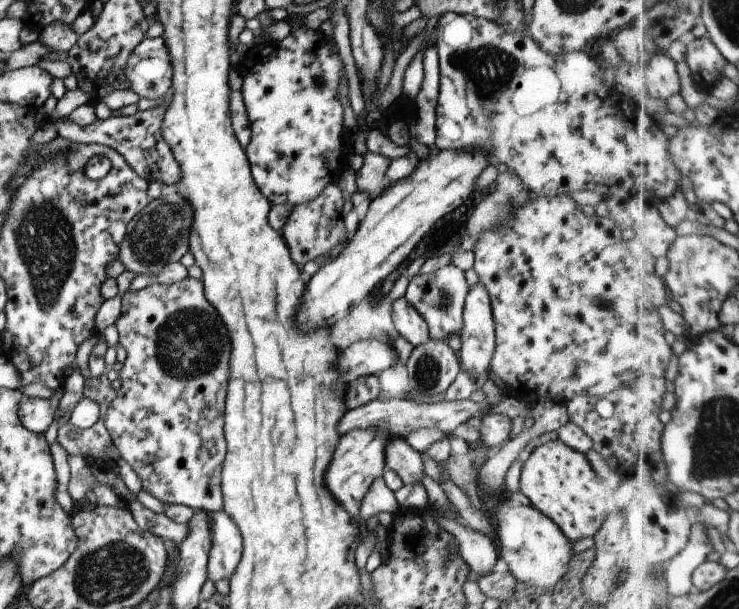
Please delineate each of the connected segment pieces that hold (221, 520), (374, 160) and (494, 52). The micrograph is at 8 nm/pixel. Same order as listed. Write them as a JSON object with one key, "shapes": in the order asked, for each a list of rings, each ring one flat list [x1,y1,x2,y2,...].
{"shapes":[[[225,511,209,512,211,550,207,555,206,578,211,582,231,578,241,558,242,540,237,526]],[[366,151,362,156,362,165,355,172,356,190,365,192,367,203,371,198,379,196,383,192,383,183,385,183,385,170,389,166,389,159,382,155]],[[443,12,439,16,435,24,433,40,435,42,432,51,437,55,439,71,434,120,434,148,449,148,463,150,463,152,483,151,486,156,489,156,489,165,505,164,506,170,513,172,530,195,535,197,567,196,581,190,594,190,599,192,603,198,610,200,619,196,627,204,631,186,639,188,639,192,649,192,655,190,655,186,659,186,661,201,678,191,679,184,677,182,681,180,682,174,681,170,675,166,669,152,671,125,660,116,654,106,638,98,627,87,607,88,601,80,602,71,599,66,582,51,551,56,548,52,543,52,527,34,523,36,521,32,505,32,501,26,497,26,497,23,485,20,485,18,455,12]]]}

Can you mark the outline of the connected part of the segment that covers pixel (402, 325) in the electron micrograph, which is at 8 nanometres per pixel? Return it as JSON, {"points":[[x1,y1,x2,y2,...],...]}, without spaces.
{"points":[[400,297,392,302,390,312,398,336,409,342,412,348,417,348,429,340,425,319,421,318,419,312,415,312,415,308,405,298]]}

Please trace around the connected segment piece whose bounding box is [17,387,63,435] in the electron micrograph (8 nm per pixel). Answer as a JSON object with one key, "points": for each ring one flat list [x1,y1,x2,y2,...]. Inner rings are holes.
{"points":[[63,387,56,390,51,398,35,396,24,397,19,401,17,416,21,426,33,434,44,433,54,419,54,413,59,399,63,393]]}

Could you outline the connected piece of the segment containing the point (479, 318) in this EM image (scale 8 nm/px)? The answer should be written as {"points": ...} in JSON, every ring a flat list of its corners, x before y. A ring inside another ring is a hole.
{"points":[[477,282,468,287,462,308,462,325,459,333,459,360,462,370,473,380,484,378,489,370,490,360,495,348,494,322,491,312,491,302,487,290]]}

